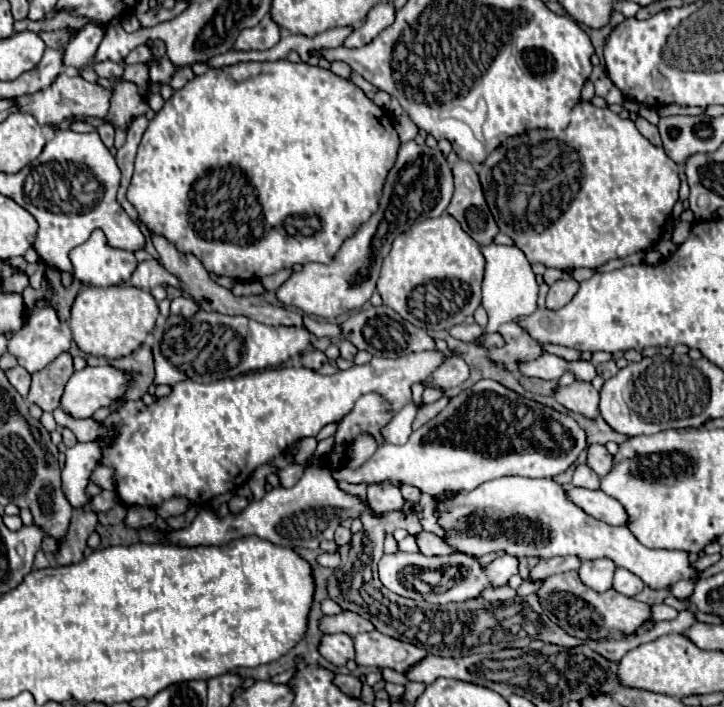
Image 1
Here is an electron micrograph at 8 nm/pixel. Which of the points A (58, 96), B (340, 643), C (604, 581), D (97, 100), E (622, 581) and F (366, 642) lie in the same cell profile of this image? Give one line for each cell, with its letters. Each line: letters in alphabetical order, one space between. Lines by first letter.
A D
B
C
E
F

